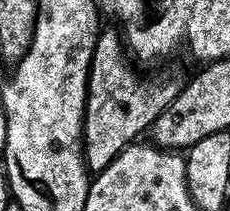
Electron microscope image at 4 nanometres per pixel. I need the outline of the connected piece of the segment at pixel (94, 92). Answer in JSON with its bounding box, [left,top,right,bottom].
[82,28,180,172]

